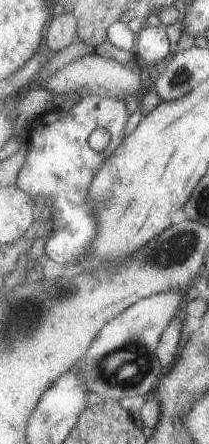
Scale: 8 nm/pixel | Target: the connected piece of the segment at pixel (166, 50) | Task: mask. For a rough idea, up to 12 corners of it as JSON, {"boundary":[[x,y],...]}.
{"boundary":[[143,26],[134,53],[145,65],[163,65],[171,54],[166,26]]}

